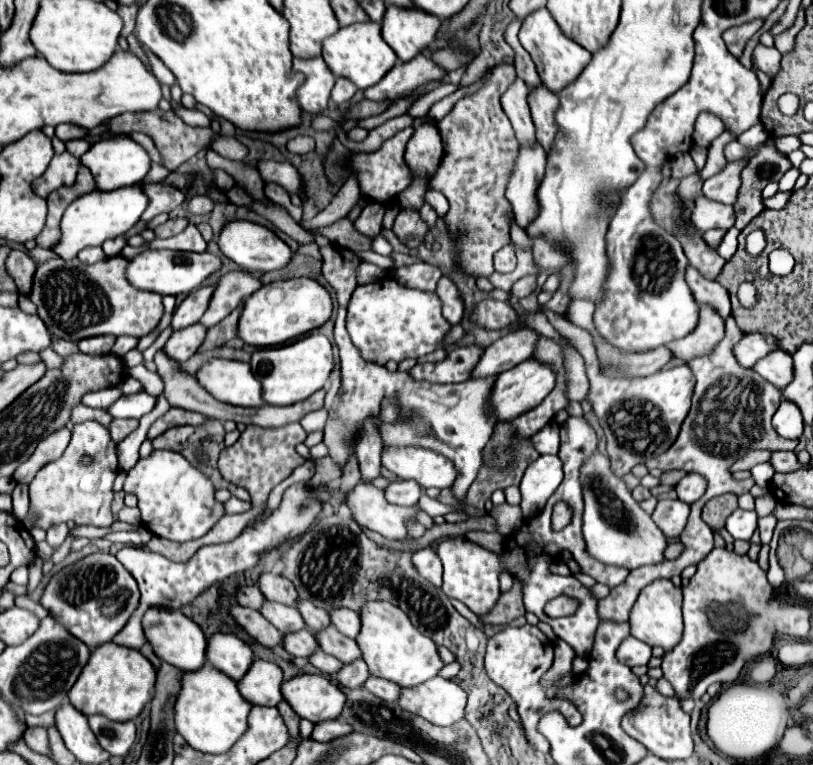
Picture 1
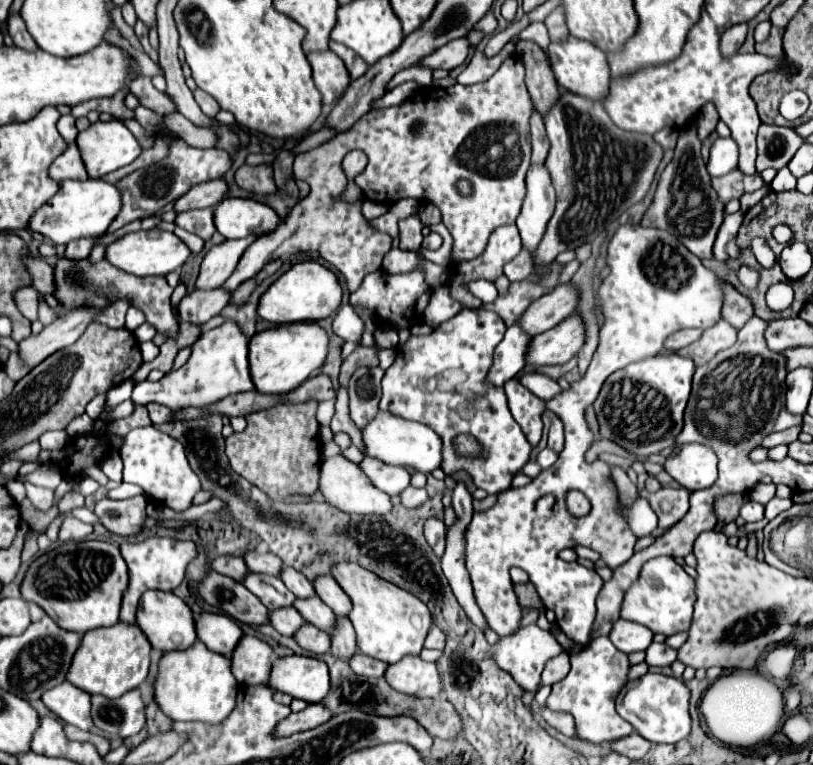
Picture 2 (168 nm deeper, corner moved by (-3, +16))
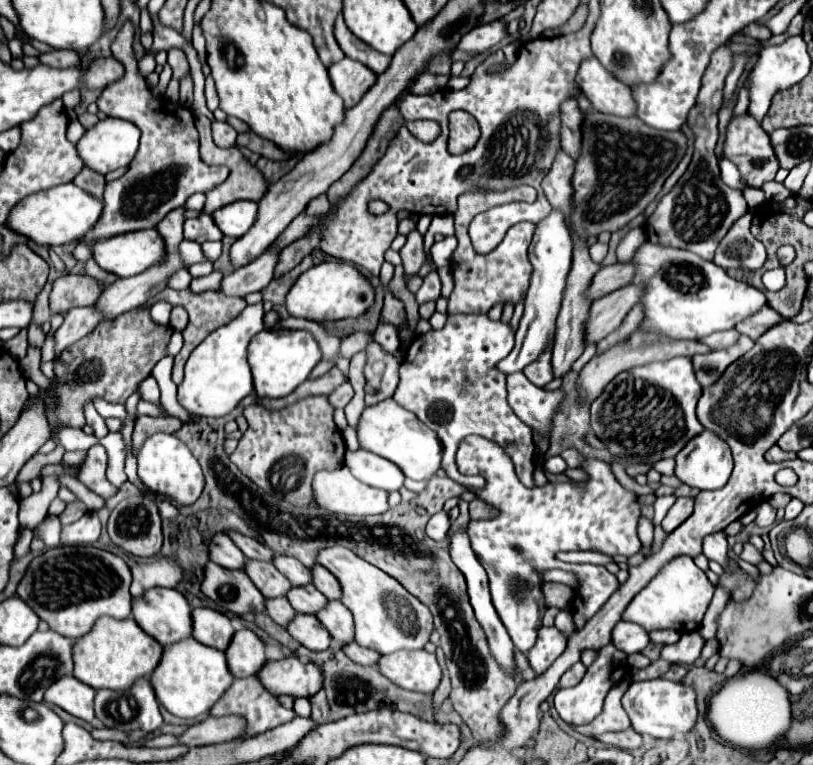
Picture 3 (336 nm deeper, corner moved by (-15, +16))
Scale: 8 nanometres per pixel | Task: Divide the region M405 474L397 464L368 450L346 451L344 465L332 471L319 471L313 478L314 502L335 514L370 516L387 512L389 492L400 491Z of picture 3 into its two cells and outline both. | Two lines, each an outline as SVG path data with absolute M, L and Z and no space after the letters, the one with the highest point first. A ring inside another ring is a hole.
M368 450L346 451L344 465L350 468L357 480L363 481L373 488L379 488L389 493L394 490L400 491L404 487L406 476L401 468Z
M347 465L332 471L319 471L313 478L314 502L321 508L335 514L370 516L387 512L389 506L389 493L379 488L373 488L363 481L357 480Z

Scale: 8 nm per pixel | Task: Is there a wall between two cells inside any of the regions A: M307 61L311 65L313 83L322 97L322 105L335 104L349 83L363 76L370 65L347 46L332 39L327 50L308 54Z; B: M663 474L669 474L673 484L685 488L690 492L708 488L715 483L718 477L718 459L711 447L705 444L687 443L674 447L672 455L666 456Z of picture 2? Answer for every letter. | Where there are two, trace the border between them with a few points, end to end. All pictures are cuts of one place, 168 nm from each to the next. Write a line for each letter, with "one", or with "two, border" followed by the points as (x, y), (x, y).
A: two, border (327, 49), (330, 49), (343, 62), (352, 79)
B: one

